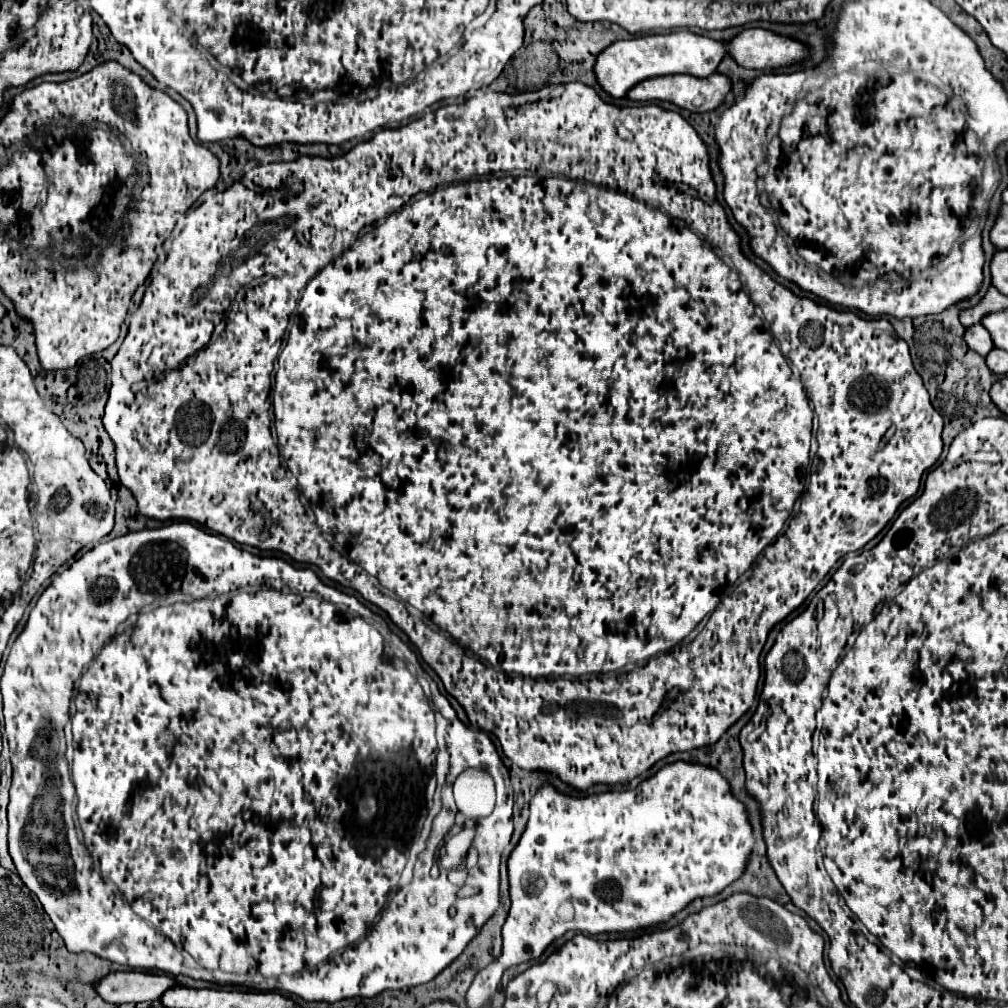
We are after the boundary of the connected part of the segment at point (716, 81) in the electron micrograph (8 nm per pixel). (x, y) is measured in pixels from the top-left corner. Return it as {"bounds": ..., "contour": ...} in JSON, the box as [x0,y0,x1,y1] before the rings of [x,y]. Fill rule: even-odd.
{"bounds":[625,73,731,113],"contour":[[[713,73],[703,79],[691,77],[691,75],[663,75],[663,77],[651,77],[637,83],[633,89],[627,91],[625,97],[631,101],[669,101],[681,109],[689,109],[693,113],[705,113],[719,107],[729,91],[731,91],[731,83],[721,73]]]}

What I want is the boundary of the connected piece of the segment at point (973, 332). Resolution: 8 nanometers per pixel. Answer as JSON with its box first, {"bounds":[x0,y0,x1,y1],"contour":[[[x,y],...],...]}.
{"bounds":[965,325,995,357],"contour":[[[983,325],[969,327],[967,333],[965,333],[965,341],[969,343],[969,347],[971,347],[973,351],[977,351],[977,353],[983,355],[983,357],[987,357],[987,353],[995,347],[993,341],[991,341],[989,331],[987,331]]]}

